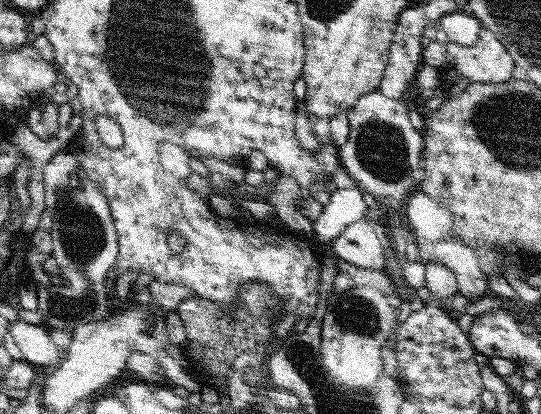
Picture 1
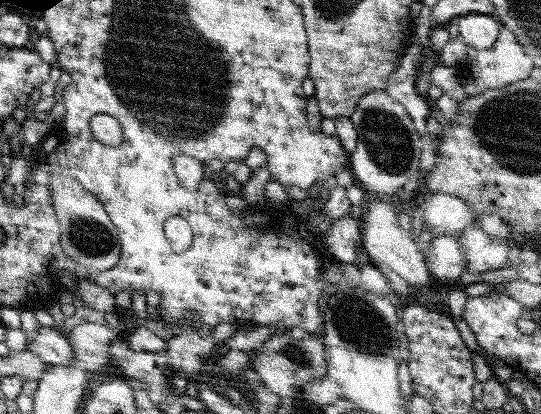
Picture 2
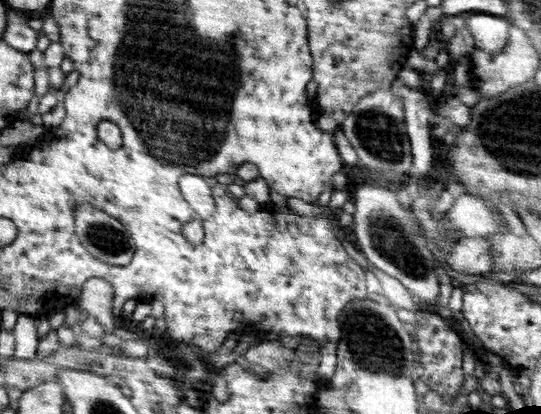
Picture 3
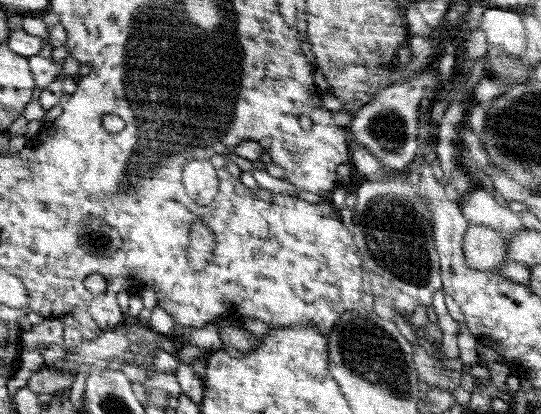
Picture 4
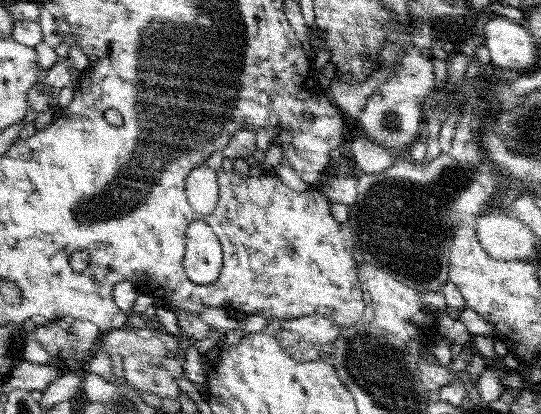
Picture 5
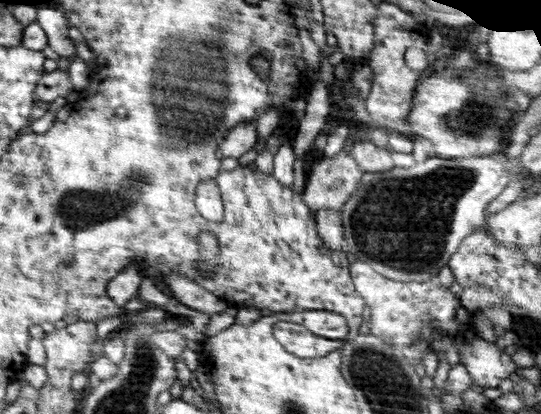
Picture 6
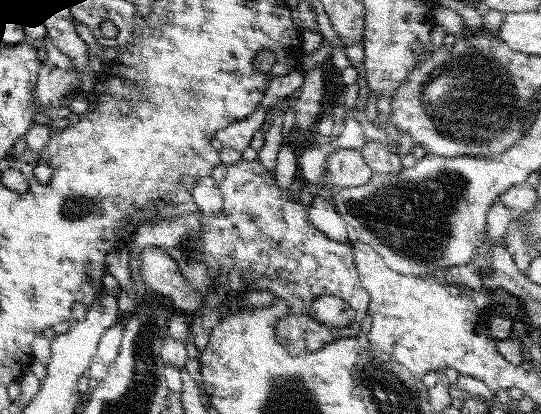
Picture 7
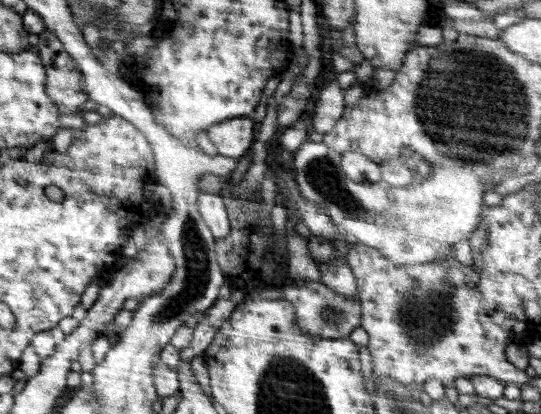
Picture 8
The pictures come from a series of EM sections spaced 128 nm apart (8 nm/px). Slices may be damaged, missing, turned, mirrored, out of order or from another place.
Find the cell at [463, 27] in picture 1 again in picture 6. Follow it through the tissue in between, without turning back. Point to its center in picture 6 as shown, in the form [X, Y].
[512, 50]

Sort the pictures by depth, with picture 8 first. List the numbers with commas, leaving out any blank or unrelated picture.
8, 7, 6, 5, 4, 3, 2, 1

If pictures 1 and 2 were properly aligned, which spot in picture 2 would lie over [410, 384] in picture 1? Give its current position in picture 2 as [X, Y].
[414, 382]

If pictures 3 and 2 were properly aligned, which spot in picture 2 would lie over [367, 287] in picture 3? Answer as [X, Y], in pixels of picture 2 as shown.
[361, 285]

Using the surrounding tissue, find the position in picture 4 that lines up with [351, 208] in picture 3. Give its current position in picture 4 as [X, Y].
[355, 210]

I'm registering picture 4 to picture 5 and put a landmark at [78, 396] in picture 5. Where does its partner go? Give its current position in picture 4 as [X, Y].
[84, 399]

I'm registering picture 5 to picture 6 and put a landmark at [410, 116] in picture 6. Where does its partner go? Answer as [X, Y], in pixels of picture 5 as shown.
[414, 113]

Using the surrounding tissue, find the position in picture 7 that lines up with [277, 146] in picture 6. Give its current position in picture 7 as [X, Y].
[279, 143]

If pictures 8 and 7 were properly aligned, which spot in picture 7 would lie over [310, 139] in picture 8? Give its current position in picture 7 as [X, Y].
[308, 137]

